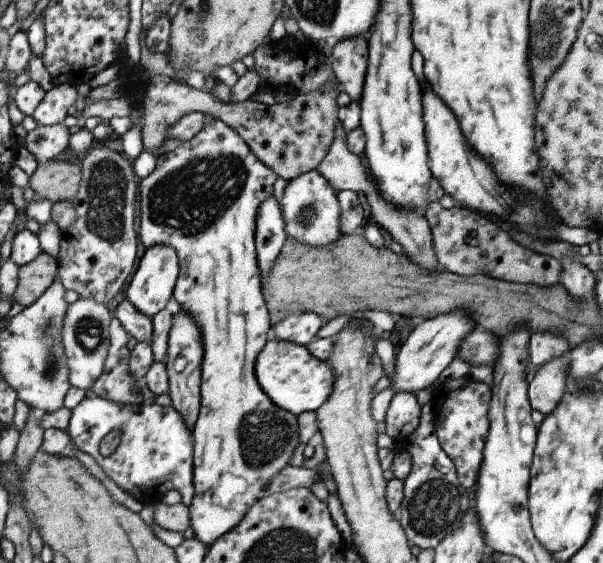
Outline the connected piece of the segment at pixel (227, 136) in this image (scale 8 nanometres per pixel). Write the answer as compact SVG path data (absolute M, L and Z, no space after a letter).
M207 115L205 118L205 127L192 137L191 139L183 141L179 147L174 151L164 153L162 156L156 158L156 166L152 173L150 173L147 179L143 179L138 183L138 205L140 216L139 222L139 239L146 248L153 247L153 245L169 245L177 251L179 261L178 278L176 281L176 287L173 292L173 296L179 303L179 306L183 311L187 311L187 315L191 319L195 319L199 331L201 331L201 339L203 339L203 361L201 361L201 407L197 418L197 423L193 428L192 440L193 440L193 481L194 481L194 494L193 501L189 506L190 522L193 527L194 537L197 537L199 541L203 541L205 545L210 546L215 539L223 537L227 531L231 531L245 517L250 507L257 503L259 498L267 496L267 487L271 483L271 479L283 469L287 467L293 451L297 449L299 445L299 424L297 423L297 416L291 412L277 407L263 393L263 389L259 387L257 383L257 377L255 377L255 359L259 355L259 351L265 347L271 334L271 318L269 310L267 309L265 300L263 299L262 287L260 284L260 269L257 263L257 254L255 247L255 231L256 221L255 215L257 215L257 207L269 197L273 195L273 184L277 181L278 177L275 175L273 169L265 167L255 154L249 149L249 146L243 138L223 120L215 119L213 116Z

